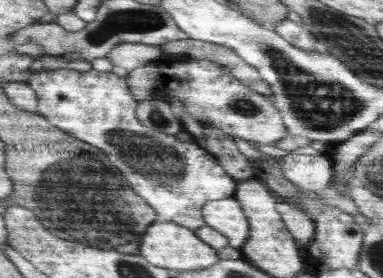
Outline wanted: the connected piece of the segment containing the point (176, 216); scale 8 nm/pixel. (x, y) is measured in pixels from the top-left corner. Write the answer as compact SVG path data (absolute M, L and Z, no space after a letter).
M62 67L40 70L40 73L36 71L26 83L38 95L36 113L50 119L54 127L72 133L76 139L104 151L112 165L121 171L124 182L156 212L158 221L177 223L191 230L198 229L205 224L201 210L205 203L233 197L237 183L223 170L213 153L201 148L195 140L178 141L176 136L151 130L141 124L135 116L138 101L131 94L124 76L120 77L111 71L91 69L80 72Z

